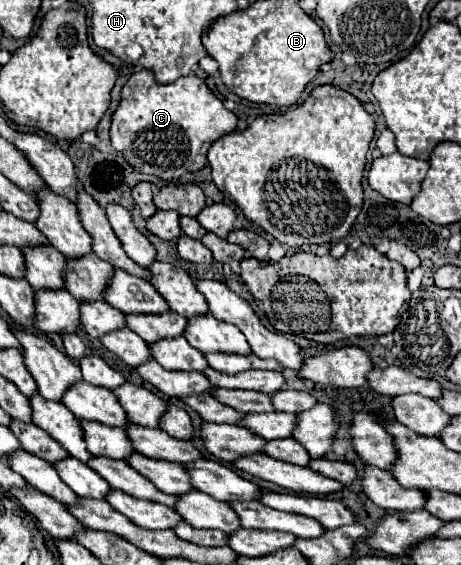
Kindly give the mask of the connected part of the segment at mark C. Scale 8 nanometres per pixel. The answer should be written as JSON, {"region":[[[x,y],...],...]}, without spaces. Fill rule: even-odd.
{"region":[[[141,69],[129,77],[129,81],[121,89],[121,101],[115,113],[111,115],[111,145],[115,151],[125,155],[125,161],[141,171],[155,177],[161,177],[165,181],[179,179],[183,173],[195,173],[203,169],[207,161],[207,149],[211,143],[237,129],[237,117],[231,113],[221,99],[213,95],[213,91],[207,87],[207,83],[197,75],[185,75],[177,79],[175,83],[157,83],[153,73],[147,69]]]}

